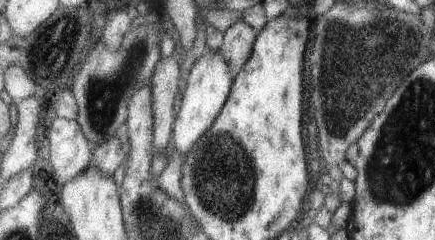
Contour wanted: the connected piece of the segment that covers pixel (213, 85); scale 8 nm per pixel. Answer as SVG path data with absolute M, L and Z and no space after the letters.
M207 50L194 63L188 75L187 85L181 99L181 106L173 122L173 143L185 155L196 139L211 127L216 115L223 109L234 82L235 72L223 57L221 51Z

